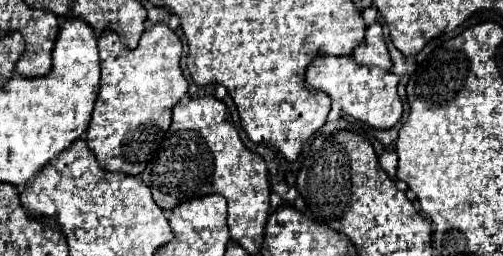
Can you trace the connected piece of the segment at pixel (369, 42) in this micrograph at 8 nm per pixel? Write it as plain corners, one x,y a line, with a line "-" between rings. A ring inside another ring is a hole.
374,21
366,29
366,37
360,41
356,51
352,51
352,57
360,65
376,65
382,69
392,69
392,61
382,37
382,25

